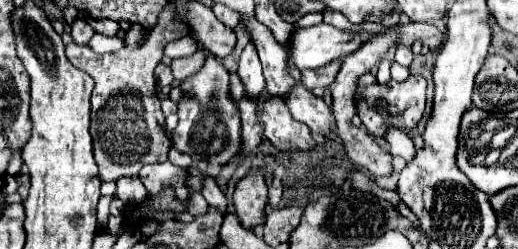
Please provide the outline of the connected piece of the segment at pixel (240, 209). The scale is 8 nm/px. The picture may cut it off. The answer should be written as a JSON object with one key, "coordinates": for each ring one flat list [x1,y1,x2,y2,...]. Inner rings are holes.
{"coordinates":[[252,171,236,185,234,191,234,207,236,217,240,219,242,227,248,231,256,231,264,225,266,217,266,203,268,203,268,187,262,175,254,175]]}

